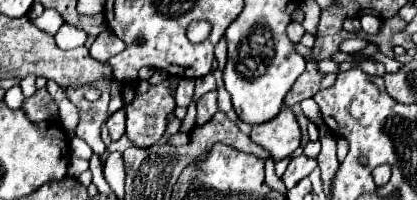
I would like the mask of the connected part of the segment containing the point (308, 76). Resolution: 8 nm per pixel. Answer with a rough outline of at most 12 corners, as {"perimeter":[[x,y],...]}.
{"perimeter":[[315,58],[285,96],[293,106],[329,88],[337,74],[319,72]]}

